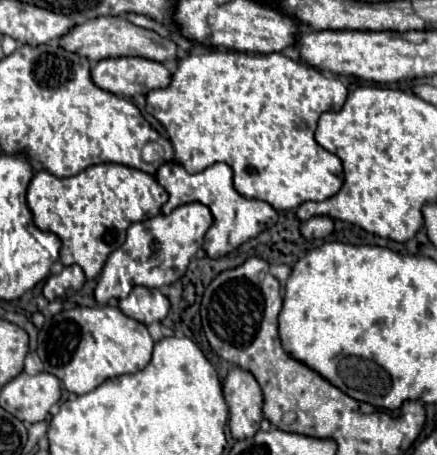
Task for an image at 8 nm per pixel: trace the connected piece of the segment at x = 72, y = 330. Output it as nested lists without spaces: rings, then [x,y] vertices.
[[[76,306],[72,310],[62,310],[40,330],[38,334],[38,356],[44,370],[58,376],[68,392],[86,394],[100,386],[104,380],[134,374],[142,370],[152,356],[154,340],[148,328],[128,318],[116,306]]]

